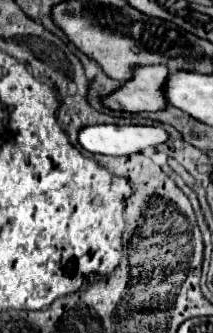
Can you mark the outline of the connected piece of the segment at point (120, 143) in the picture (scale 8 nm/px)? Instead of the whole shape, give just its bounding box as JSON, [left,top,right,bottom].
[78,124,168,156]

